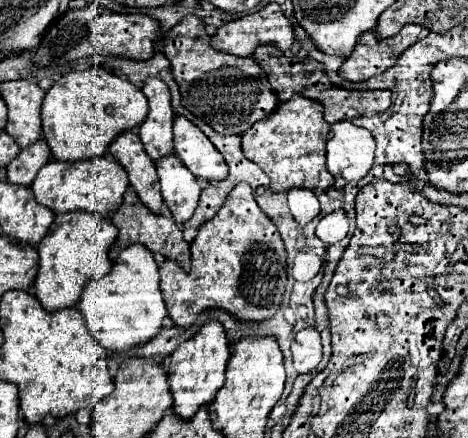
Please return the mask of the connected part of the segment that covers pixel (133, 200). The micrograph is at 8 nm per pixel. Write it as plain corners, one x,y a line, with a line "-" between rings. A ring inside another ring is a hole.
128,186
126,194
124,194
124,202
122,206
112,212
110,216
112,224
118,228
118,238
114,242
114,246
110,248
110,258
116,260
118,252
122,248
126,248
128,244
144,244
150,252
160,252
162,256
170,258
170,260
176,260
184,270
190,268
190,244
182,238
182,230
180,226
174,222
172,216
162,216
162,214
154,214
150,212
138,198
138,194
132,190
132,186

